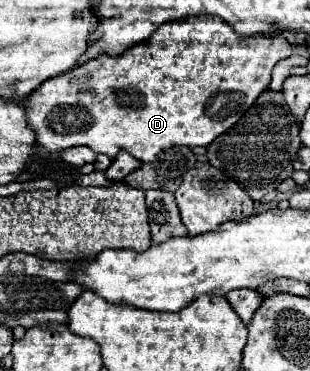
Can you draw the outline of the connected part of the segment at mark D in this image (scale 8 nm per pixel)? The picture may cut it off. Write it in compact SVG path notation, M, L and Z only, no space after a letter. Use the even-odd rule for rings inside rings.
M185 16L185 20L161 24L149 40L129 48L123 56L99 56L89 64L47 80L25 98L23 108L37 136L37 144L49 152L61 152L69 146L89 146L111 160L119 150L127 150L141 162L153 162L159 152L173 146L209 146L255 104L257 96L271 82L273 66L289 56L291 44L281 32L273 36L257 34L239 38L233 28L217 16Z

